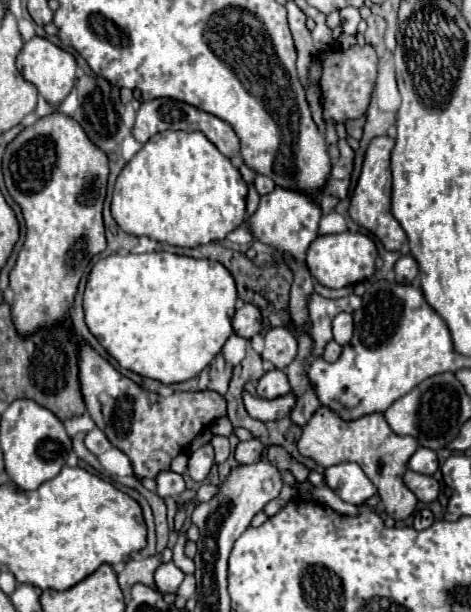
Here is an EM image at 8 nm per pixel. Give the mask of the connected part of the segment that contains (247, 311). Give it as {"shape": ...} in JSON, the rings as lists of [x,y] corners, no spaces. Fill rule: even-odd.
{"shape":[[[250,303],[240,305],[240,309],[236,309],[236,313],[232,317],[232,327],[234,327],[234,333],[244,339],[250,339],[256,333],[260,333],[262,331],[262,315],[260,315],[258,307],[250,305]]]}

